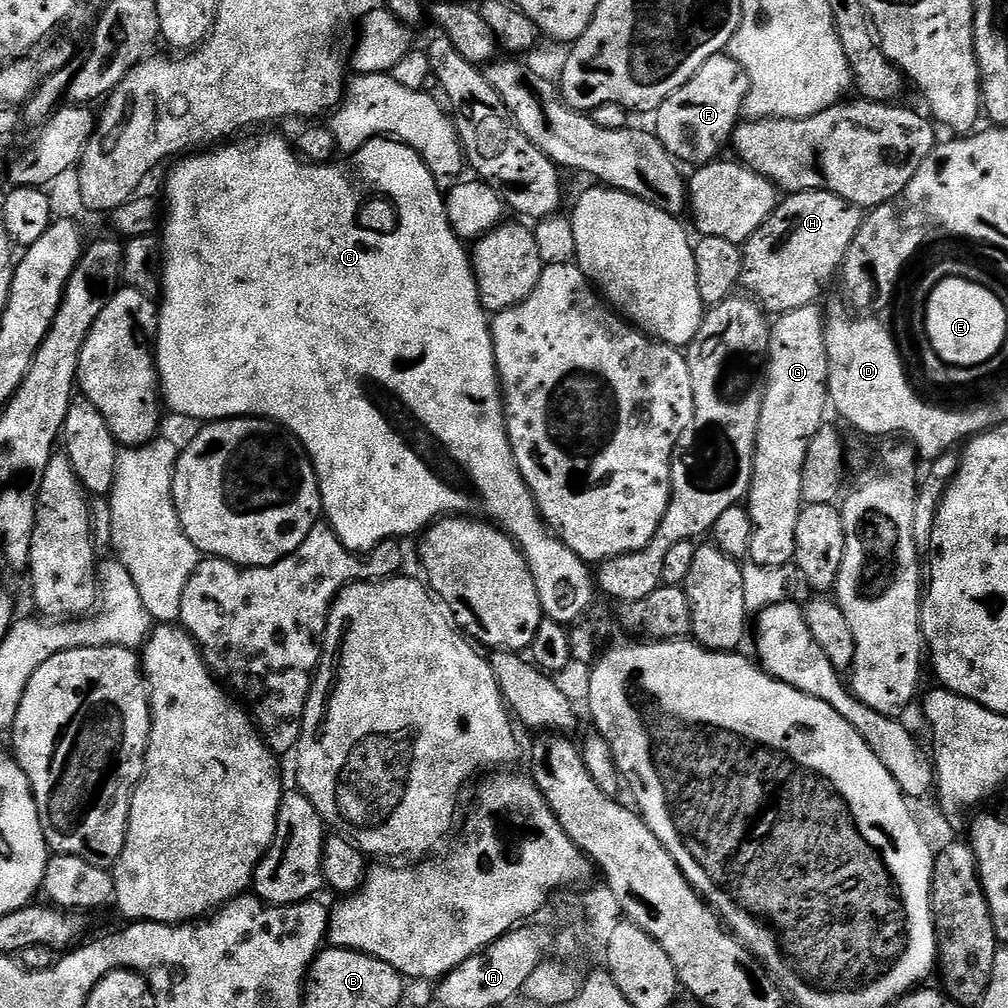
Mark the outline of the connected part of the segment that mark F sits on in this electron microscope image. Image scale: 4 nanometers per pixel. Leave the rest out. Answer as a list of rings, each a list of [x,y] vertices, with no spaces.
[[[721,54],[702,62],[698,74],[686,82],[674,94],[670,94],[656,109],[655,115],[655,136],[658,137],[662,146],[666,148],[672,157],[677,161],[699,166],[710,164],[721,155],[720,147],[727,145],[732,138],[732,131],[736,125],[741,123],[744,112],[744,99],[748,96],[748,76],[742,70],[742,66],[733,56]]]

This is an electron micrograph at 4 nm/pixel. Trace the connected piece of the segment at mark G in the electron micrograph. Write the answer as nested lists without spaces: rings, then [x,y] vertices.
[[[819,303],[798,306],[798,310],[783,312],[775,317],[768,338],[768,358],[762,410],[758,418],[756,453],[752,467],[752,481],[748,487],[746,507],[752,523],[752,537],[747,559],[758,566],[786,566],[795,558],[795,531],[802,509],[802,466],[810,438],[818,434],[825,423],[824,411],[829,411],[828,359],[824,337],[825,313],[820,313]]]

